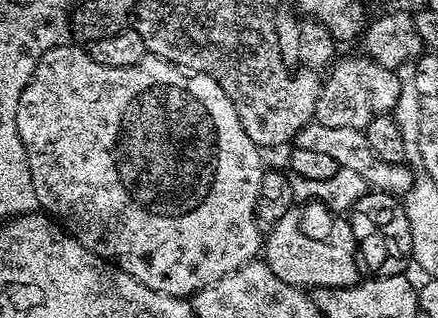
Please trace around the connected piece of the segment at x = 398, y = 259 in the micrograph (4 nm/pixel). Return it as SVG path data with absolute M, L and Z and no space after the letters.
M367 191L348 210L348 220L356 246L356 256L363 270L376 277L403 275L412 265L412 231L406 206L390 193Z

